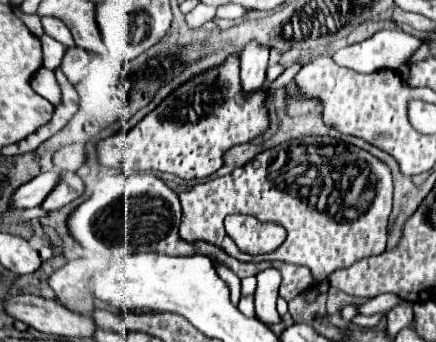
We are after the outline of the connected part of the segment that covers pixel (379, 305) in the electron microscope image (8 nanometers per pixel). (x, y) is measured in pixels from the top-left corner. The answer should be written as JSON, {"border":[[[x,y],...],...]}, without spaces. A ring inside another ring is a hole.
{"border":[[[383,293],[383,295],[377,295],[365,303],[359,305],[361,313],[363,315],[375,315],[375,313],[381,313],[381,311],[391,311],[397,303],[401,303],[401,299],[393,293]]]}

